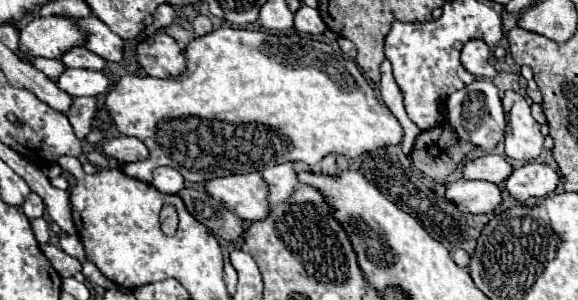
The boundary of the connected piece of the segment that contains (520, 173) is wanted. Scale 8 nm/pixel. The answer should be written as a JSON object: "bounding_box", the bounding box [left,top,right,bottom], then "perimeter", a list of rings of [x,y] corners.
{"bounding_box":[505,162,559,202],"perimeter":[[[529,162],[513,170],[505,180],[507,192],[519,202],[525,202],[531,196],[535,198],[549,196],[555,192],[557,184],[559,184],[559,174],[541,162]]]}

